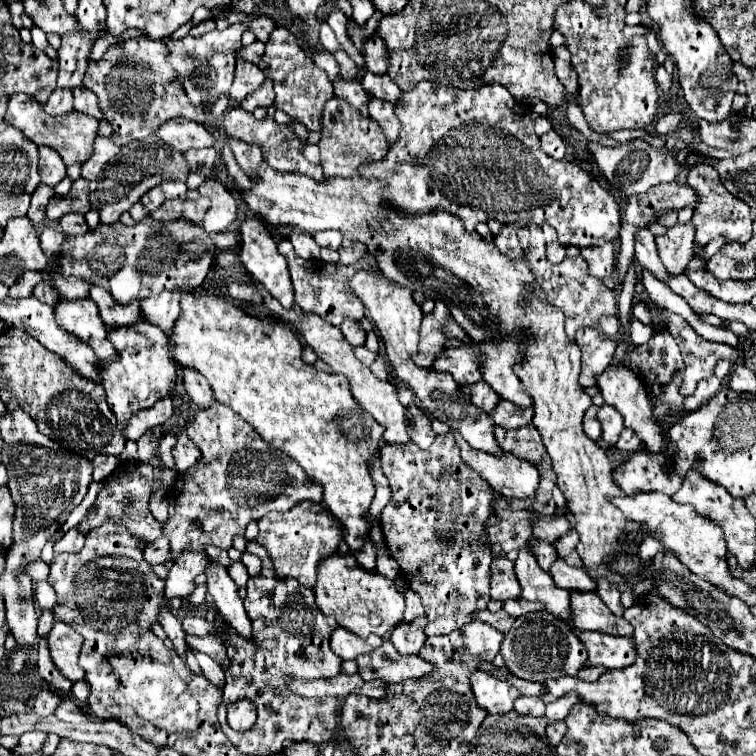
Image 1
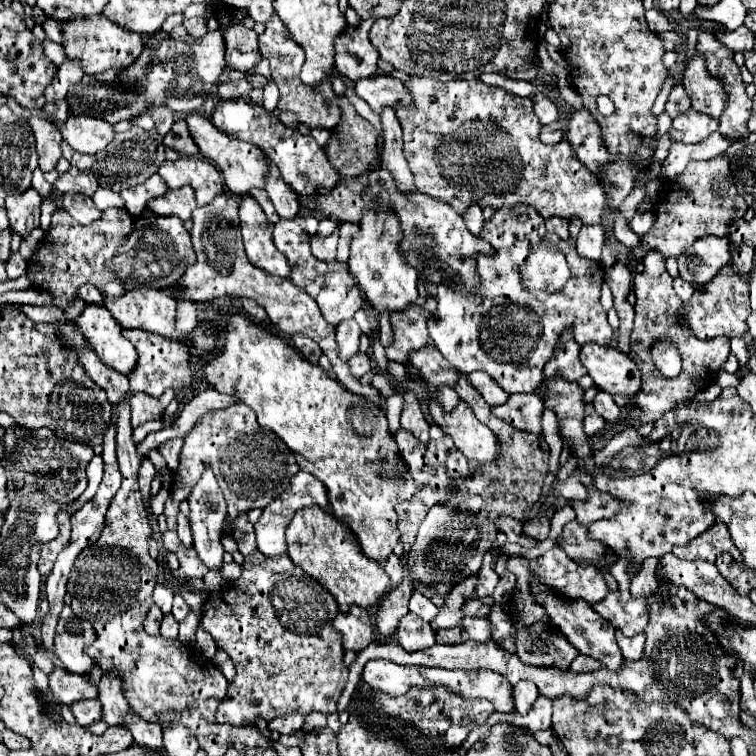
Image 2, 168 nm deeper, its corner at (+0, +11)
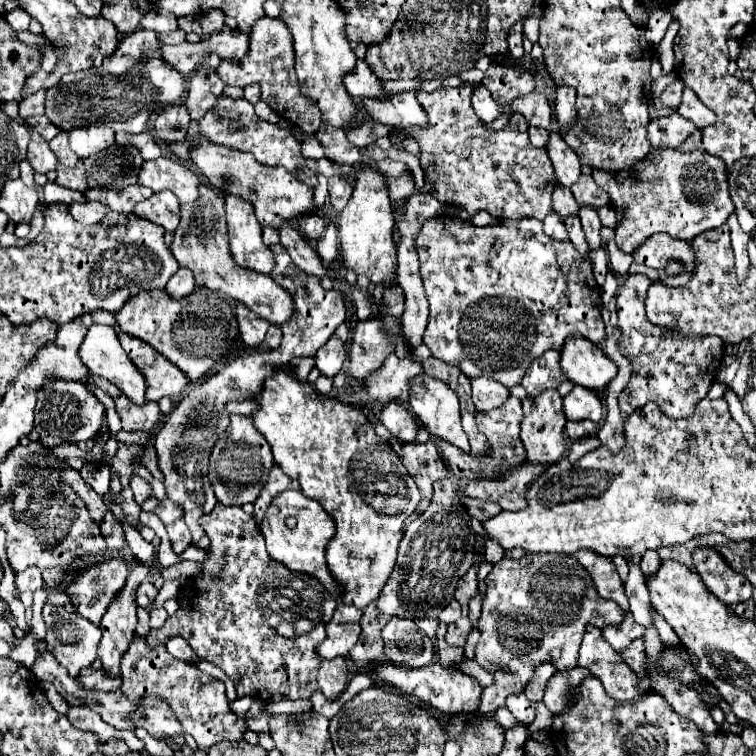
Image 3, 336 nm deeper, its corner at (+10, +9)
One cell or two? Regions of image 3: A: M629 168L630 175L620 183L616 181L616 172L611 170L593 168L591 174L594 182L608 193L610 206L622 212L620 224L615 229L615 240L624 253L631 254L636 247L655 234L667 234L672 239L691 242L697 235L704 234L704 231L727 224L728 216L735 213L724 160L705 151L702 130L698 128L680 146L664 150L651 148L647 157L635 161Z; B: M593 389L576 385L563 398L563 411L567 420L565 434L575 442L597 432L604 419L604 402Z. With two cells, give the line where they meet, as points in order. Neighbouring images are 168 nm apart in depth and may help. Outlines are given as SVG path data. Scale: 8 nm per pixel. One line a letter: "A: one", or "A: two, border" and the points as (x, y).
A: one
B: two, border (567, 421), (588, 419), (598, 425)

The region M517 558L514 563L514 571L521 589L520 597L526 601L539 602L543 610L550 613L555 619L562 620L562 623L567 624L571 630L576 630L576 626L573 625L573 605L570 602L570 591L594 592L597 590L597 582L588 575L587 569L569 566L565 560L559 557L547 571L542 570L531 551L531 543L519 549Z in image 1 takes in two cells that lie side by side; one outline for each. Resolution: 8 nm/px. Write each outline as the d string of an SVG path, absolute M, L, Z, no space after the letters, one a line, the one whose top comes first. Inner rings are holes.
M531 543L519 549L518 559L514 563L516 579L521 589L520 597L524 600L539 602L543 610L562 620L571 630L573 625L573 605L570 602L570 591L558 588L547 571L537 564Z
M560 557L551 564L547 572L558 588L578 592L594 592L597 590L597 582L588 575L587 569L578 569L575 566L569 566Z

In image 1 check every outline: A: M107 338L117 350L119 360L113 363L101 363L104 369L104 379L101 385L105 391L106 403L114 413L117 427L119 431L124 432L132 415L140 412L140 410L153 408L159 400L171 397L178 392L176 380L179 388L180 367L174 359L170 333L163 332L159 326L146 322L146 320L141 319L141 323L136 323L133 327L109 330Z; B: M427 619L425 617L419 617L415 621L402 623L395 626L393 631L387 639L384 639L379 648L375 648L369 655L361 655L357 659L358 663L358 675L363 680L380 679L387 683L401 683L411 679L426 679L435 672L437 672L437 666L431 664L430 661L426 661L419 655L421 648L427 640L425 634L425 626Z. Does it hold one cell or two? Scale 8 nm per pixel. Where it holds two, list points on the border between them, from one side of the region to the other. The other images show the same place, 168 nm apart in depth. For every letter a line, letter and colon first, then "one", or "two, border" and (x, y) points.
A: one
B: two, border (386, 639), (400, 654), (418, 655)

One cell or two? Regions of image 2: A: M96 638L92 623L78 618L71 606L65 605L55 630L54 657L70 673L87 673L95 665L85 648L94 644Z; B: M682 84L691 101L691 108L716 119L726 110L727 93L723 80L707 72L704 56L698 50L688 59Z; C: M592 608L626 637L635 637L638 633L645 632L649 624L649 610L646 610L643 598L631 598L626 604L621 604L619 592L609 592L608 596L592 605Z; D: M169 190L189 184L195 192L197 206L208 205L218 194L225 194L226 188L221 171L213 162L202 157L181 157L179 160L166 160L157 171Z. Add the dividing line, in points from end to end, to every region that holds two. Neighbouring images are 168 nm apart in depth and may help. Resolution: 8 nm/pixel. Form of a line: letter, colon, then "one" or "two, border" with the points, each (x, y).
A: one
B: one
C: one
D: one

